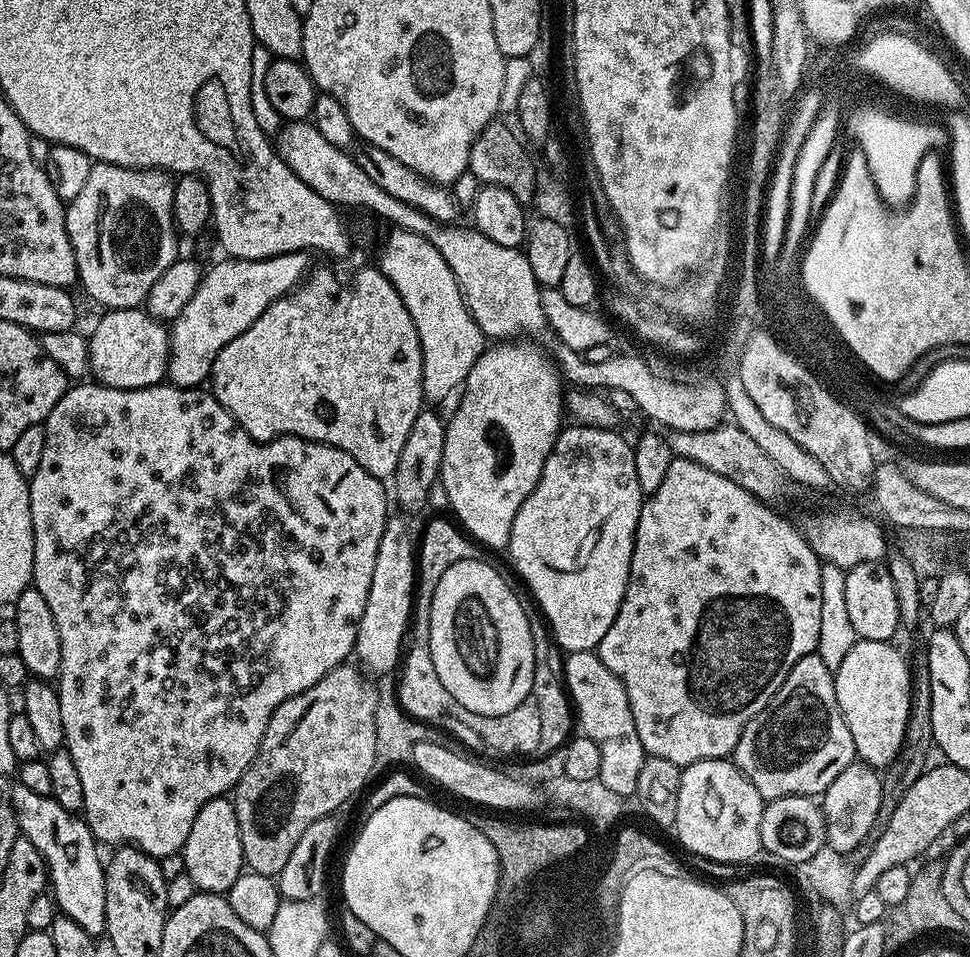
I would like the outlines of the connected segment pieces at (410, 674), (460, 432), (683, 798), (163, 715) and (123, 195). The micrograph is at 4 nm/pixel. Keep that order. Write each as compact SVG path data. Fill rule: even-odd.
M451 519L449 520L430 521L424 528L424 537L419 537L418 540L418 587L415 589L410 639L407 641L406 651L402 656L402 667L398 672L398 703L416 722L440 720L443 716L449 716L452 722L460 725L462 721L468 720L468 708L464 705L463 699L452 696L450 690L442 686L442 678L438 678L438 670L434 670L434 658L430 654L430 606L442 574L446 574L446 570L450 570L454 562L473 559L477 555L477 545Z
M496 342L485 347L464 379L461 408L446 424L446 446L439 479L463 531L473 541L500 550L507 549L514 518L522 502L526 502L538 486L552 449L561 437L560 423L564 416L566 418L566 389L557 365L552 365L532 344L512 343L516 342Z
M731 759L703 760L683 765L678 790L678 814L674 835L688 852L713 860L716 864L744 864L756 855L761 855L760 827L766 801L754 790L754 786L736 769Z
M80 382L80 383L77 383L77 384L80 384L80 385L78 385L78 386L77 386L77 388L76 388L76 385L75 385L75 386L72 386L72 387L69 387L69 389L68 389L68 391L67 391L67 392L65 392L65 394L64 394L64 397L63 397L63 398L62 398L62 399L61 399L61 400L59 400L59 401L58 401L58 403L56 403L56 405L55 405L55 406L54 406L54 410L50 410L50 414L49 414L49 415L48 415L48 418L47 418L47 420L45 420L45 421L44 421L44 423L43 423L43 425L44 425L44 433L45 433L45 434L46 434L46 450L42 450L42 462L38 462L38 470L37 470L37 471L36 471L36 472L35 472L35 473L34 473L34 475L33 475L33 476L31 476L31 477L30 477L30 483L29 483L29 485L28 485L28 497L29 497L29 498L30 498L30 514L31 514L31 515L32 515L32 529L33 529L33 530L34 530L34 566L33 566L33 567L32 567L32 584L33 584L33 585L34 585L34 587L35 587L35 588L36 588L36 589L37 589L37 590L39 590L39 591L40 591L40 593L41 593L41 594L42 594L42 598L46 598L46 606L50 606L50 614L54 614L54 622L55 622L55 623L56 623L56 625L57 625L57 626L58 626L58 634L59 634L59 635L60 635L60 670L59 670L59 673L58 673L58 681L59 681L59 680L60 680L60 684L59 684L59 683L58 683L58 691L59 691L59 693L60 693L60 709L61 709L61 710L62 710L62 726L63 726L63 727L64 727L64 742L63 742L63 747L65 747L65 748L67 748L67 750L68 750L68 753L69 753L69 754L70 754L70 756L71 756L71 757L72 757L72 758L74 758L74 766L78 766L78 778L82 778L82 794L83 794L83 795L84 795L84 812L85 812L85 813L86 813L86 816L87 816L87 820L86 820L86 821L87 821L87 823L88 823L88 826L89 826L89 828L90 828L90 829L91 829L91 831L92 831L92 833L93 833L93 835L94 835L94 836L95 836L95 838L96 838L96 840L97 840L97 841L99 841L99 843L100 843L100 844L101 844L101 845L104 845L104 846L105 846L105 844L112 844L112 845L111 845L111 846L124 846L124 845L127 845L127 844L128 844L128 843L129 843L129 842L130 842L130 841L134 841L134 842L135 842L135 843L137 843L137 845L138 845L138 846L139 846L139 847L141 847L141 848L142 848L142 849L143 849L143 850L144 850L144 851L145 851L145 852L146 852L146 853L148 853L148 855L150 855L150 856L155 856L155 857L157 857L157 858L161 858L161 857L164 857L164 856L166 856L166 855L170 855L170 854L174 854L174 853L175 853L175 852L179 852L179 851L181 851L181 849L183 849L183 847L184 847L184 843L185 843L185 842L186 842L186 838L187 838L187 837L188 837L188 835L189 835L189 834L190 834L190 830L191 830L191 829L192 829L192 827L193 827L193 826L194 826L194 820L195 820L195 819L196 819L196 818L198 818L198 812L199 812L199 811L200 811L200 810L202 810L202 808L203 808L203 807L204 807L204 806L206 806L206 804L207 804L207 803L208 803L208 802L210 802L210 801L211 801L211 800L218 800L218 799L221 799L221 798L224 798L224 797L227 797L227 796L228 796L228 795L229 795L229 793L231 793L231 792L232 792L232 791L233 791L233 789L235 789L235 786L236 786L236 783L237 783L237 782L239 782L239 780L240 780L240 779L241 779L241 778L242 778L242 774L246 774L246 770L247 770L247 769L248 769L248 767L249 767L249 766L250 766L250 762L254 762L254 758L255 758L255 757L256 757L256 755L257 755L257 754L258 754L258 750L259 750L259 749L260 749L260 743L261 743L261 742L262 742L262 740L263 740L263 738L264 738L264 735L265 735L265 734L266 734L266 732L267 732L267 730L268 730L268 724L269 724L269 723L270 723L270 722L271 722L271 718L272 718L272 716L273 716L273 715L275 715L275 713L276 713L276 709L277 709L277 708L281 708L281 706L283 706L283 705L284 705L284 704L287 704L287 703L289 703L289 702L292 702L292 701L295 701L295 700L296 700L296 699L297 699L297 698L300 698L300 697L303 697L303 694L304 694L304 692L305 692L305 691L306 691L306 690L310 690L310 689L311 689L311 688L313 688L313 687L315 687L315 685L316 685L316 684L317 684L317 683L319 683L319 681L320 681L320 680L322 680L322 679L324 679L324 678L326 678L326 676L327 676L327 675L328 675L328 674L330 674L330 673L331 673L331 672L332 672L332 671L333 671L333 670L334 670L334 669L336 669L336 667L338 667L338 665L339 665L339 664L343 664L343 663L345 663L345 661L347 661L347 660L348 660L348 659L349 659L349 657L351 657L351 656L352 656L352 655L353 655L353 652L354 652L354 649L355 649L355 646L356 646L356 635L357 635L357 634L358 634L358 630L359 630L359 626L358 626L358 622L359 622L359 620L360 620L360 619L361 619L361 618L362 618L362 614L363 614L363 610L364 610L364 609L365 609L365 608L366 608L366 604L367 604L367 595L368 595L368 594L370 594L370 588L371 588L371 584L372 584L372 579L373 579L373 578L374 578L374 566L375 566L375 559L376 559L376 558L378 558L378 548L379 548L379 543L380 543L380 542L382 542L382 534L383 534L383 530L384 530L384 527L385 527L385 526L386 526L386 524L387 524L387 522L388 522L388 520L389 520L389 517L390 517L390 510L388 510L388 500L389 500L389 504L390 504L390 496L389 496L389 493L388 493L388 496L387 496L387 494L386 494L386 493L384 493L384 484L385 484L385 481L384 481L384 480L383 480L383 479L381 479L381 477L378 477L378 476L375 476L375 475L374 475L374 474L372 474L372 473L370 473L370 472L368 472L368 471L367 471L367 469L365 469L365 468L363 468L363 466L362 466L362 465L361 465L361 464L359 464L359 462L358 462L358 461L357 461L357 460L356 460L356 459L354 459L354 458L353 458L353 456L351 456L351 455L350 455L350 454L346 454L346 453L345 453L345 452L344 452L344 451L343 451L343 450L342 450L342 449L340 449L340 448L331 448L331 446L330 446L330 445L328 445L328 444L317 444L317 443L316 443L316 441L314 441L314 440L303 440L303 439L302 439L302 438L301 438L301 436L277 436L277 437L276 437L276 439L274 439L274 440L266 440L266 441L262 441L262 440L255 440L255 439L254 439L254 437L253 437L253 436L252 436L252 435L251 435L251 434L249 434L249 433L248 433L248 431L246 431L246 430L245 430L245 428L244 428L244 427L243 427L243 426L242 426L242 425L241 425L241 424L240 424L240 423L239 423L239 422L237 422L237 421L236 421L236 419L235 419L235 418L234 418L234 417L232 417L232 416L231 416L231 415L230 415L230 413L228 413L228 412L227 412L227 411L226 411L226 409L225 409L225 408L224 408L224 407L223 407L223 406L221 406L221 405L220 405L220 404L219 404L219 402L218 402L218 401L217 401L217 400L216 400L216 398L215 398L215 396L213 396L213 395L212 395L212 393L211 393L211 391L208 391L208 390L201 390L201 389L200 389L200 388L199 388L199 387L194 387L194 388L178 388L178 387L175 387L175 386L173 386L173 385L172 385L172 384L171 384L171 383L168 383L168 382L161 382L161 383L158 383L158 384L153 384L153 385L152 385L152 387L151 387L151 388L108 388L108 387L106 387L106 386L105 386L105 385L104 385L104 384L101 384L101 383L99 383L99 382L91 382L91 383L92 383L92 384L84 384L84 383L88 383L88 382Z
M93 163L90 175L86 178L78 198L74 198L64 209L64 221L66 222L66 230L70 242L74 246L74 254L76 255L76 268L78 271L78 280L84 288L97 300L100 304L105 304L105 309L113 308L138 308L143 305L145 298L148 296L150 286L154 286L154 282L158 282L158 278L162 278L162 274L166 274L169 266L178 259L176 252L176 236L178 237L178 229L176 219L174 218L174 198L176 194L177 181L174 179L173 173L162 168L127 168L118 164L101 164Z

